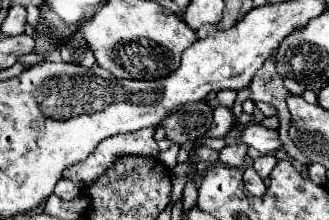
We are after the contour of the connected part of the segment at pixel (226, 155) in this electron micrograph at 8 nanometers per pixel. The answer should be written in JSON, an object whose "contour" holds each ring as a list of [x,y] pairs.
{"contour":[[[245,144],[225,146],[225,148],[219,152],[219,162],[225,164],[225,166],[231,166],[231,168],[237,168],[237,166],[243,164],[245,154],[247,154],[247,146],[245,146]]]}

